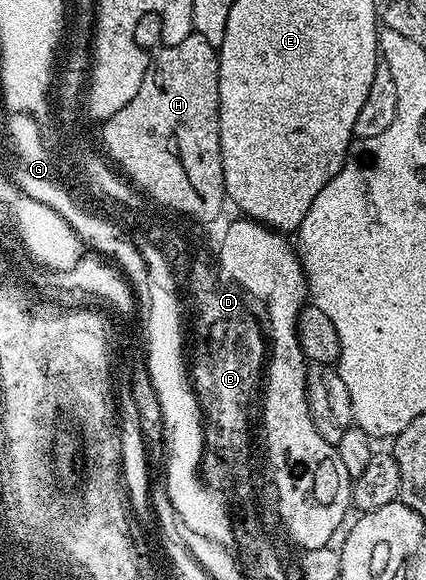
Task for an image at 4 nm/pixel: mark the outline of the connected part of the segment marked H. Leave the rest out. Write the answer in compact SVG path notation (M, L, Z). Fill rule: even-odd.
M190 33L179 41L179 45L170 47L161 47L158 55L154 54L149 61L149 68L143 73L143 81L139 81L139 90L132 97L133 103L129 103L124 111L121 111L112 123L109 123L105 129L105 139L109 144L109 150L117 156L124 164L125 171L131 175L141 186L148 188L157 196L157 199L164 200L165 203L172 203L173 207L181 207L183 211L193 212L194 217L214 217L217 212L217 206L220 201L226 201L225 182L223 181L223 161L221 160L221 142L219 141L219 61L217 60L218 48L212 47L203 36Z

